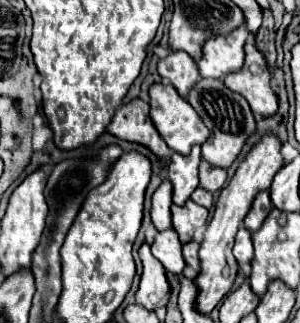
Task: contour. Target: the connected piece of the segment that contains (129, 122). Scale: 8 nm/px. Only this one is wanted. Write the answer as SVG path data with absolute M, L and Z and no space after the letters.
M139 98L131 100L129 104L121 104L107 130L111 134L115 134L121 140L129 140L129 142L137 142L137 144L145 144L149 146L159 158L167 160L169 158L169 146L165 144L165 140L161 138L161 134L157 132L151 116L149 116L149 102L143 102Z

